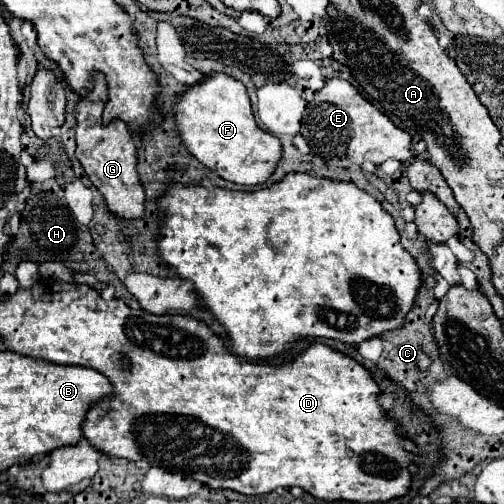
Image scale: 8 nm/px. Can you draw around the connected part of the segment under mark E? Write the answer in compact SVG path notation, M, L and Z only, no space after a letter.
M338 77L328 79L326 85L314 93L314 101L310 101L304 109L300 133L308 139L310 153L324 159L326 165L334 167L360 167L364 161L380 165L386 159L408 161L412 157L412 137L406 131L398 129L370 101L366 101L354 85Z

